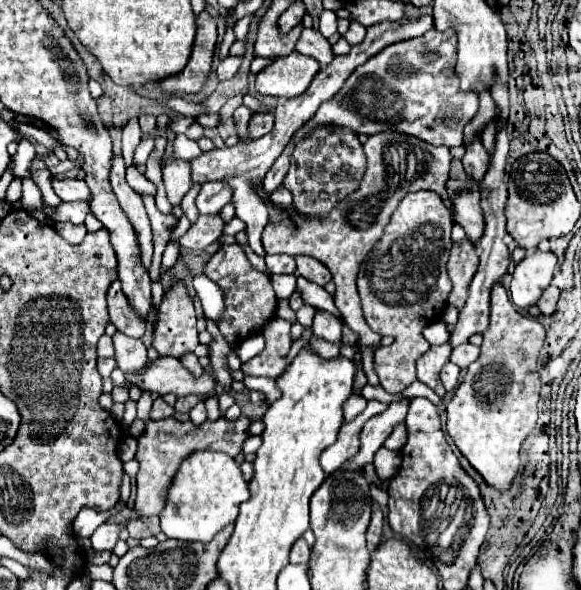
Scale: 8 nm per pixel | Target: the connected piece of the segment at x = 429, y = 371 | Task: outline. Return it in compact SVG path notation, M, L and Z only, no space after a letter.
M445 342L441 346L431 346L429 352L425 352L417 360L417 378L423 384L427 384L429 388L433 388L439 396L445 394L445 388L439 380L439 372L443 368L443 364L449 362L449 354L451 354L451 344Z

